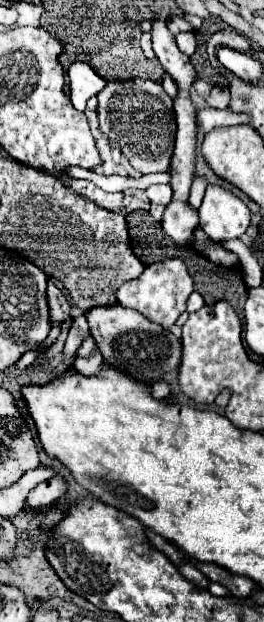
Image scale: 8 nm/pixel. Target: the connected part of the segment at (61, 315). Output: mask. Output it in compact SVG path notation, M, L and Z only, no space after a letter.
M49 282L49 286L47 286L47 300L49 300L53 326L59 322L69 322L69 302L53 282Z

